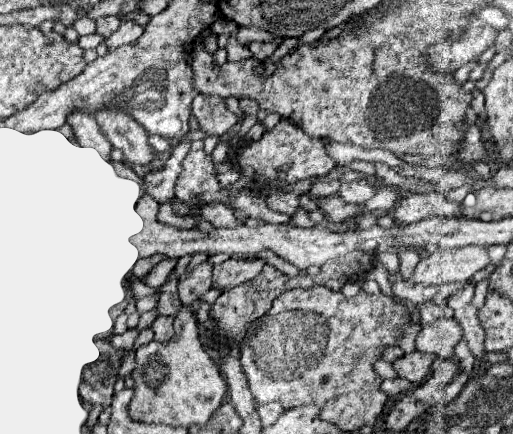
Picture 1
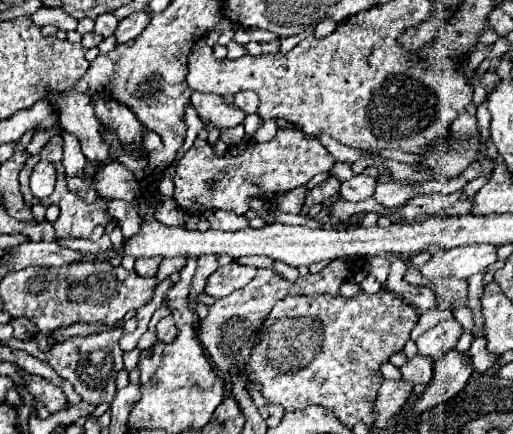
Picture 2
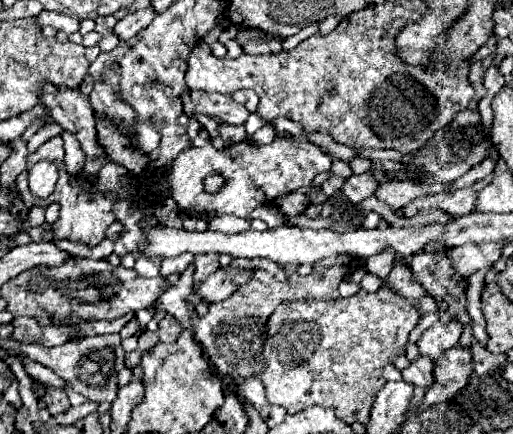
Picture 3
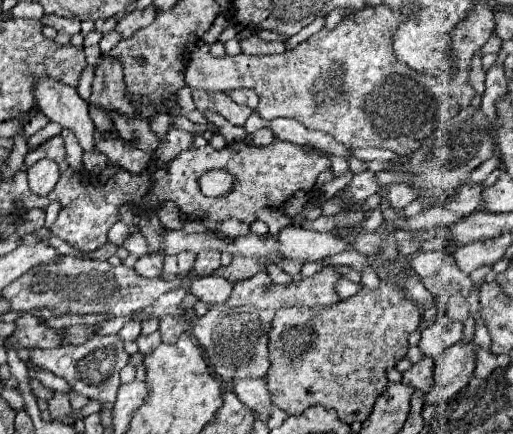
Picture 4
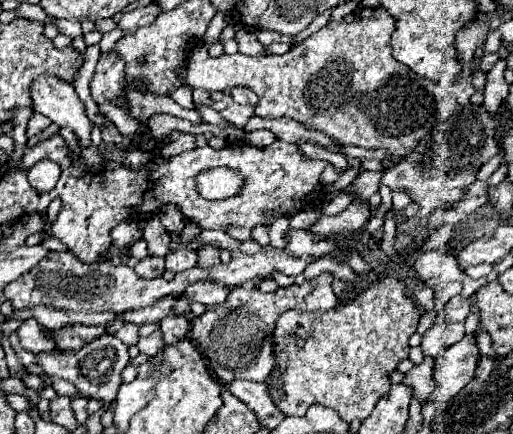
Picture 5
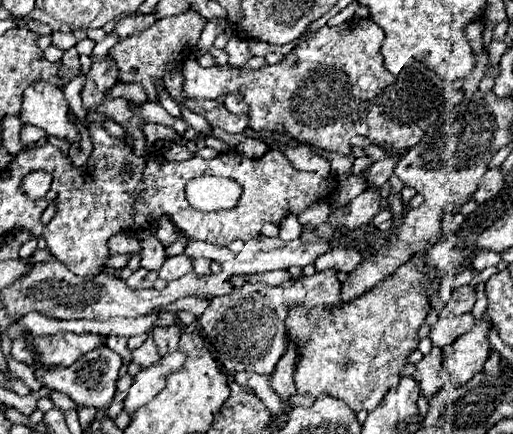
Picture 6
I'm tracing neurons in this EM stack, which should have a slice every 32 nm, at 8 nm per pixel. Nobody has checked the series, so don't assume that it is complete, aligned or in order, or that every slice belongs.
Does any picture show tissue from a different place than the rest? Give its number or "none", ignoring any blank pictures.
none

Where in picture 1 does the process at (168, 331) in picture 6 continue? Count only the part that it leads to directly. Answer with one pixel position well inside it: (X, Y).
(163, 326)

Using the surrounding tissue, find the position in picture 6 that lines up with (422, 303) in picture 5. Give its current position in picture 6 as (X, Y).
(430, 293)

